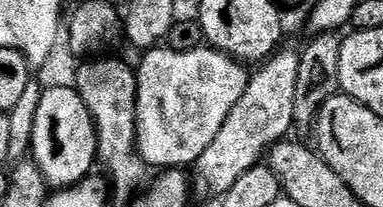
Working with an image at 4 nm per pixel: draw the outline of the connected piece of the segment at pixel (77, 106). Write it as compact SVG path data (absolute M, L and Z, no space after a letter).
M75 88L43 90L36 110L30 145L34 164L44 173L51 188L76 185L95 170L98 163L98 134L92 117Z

